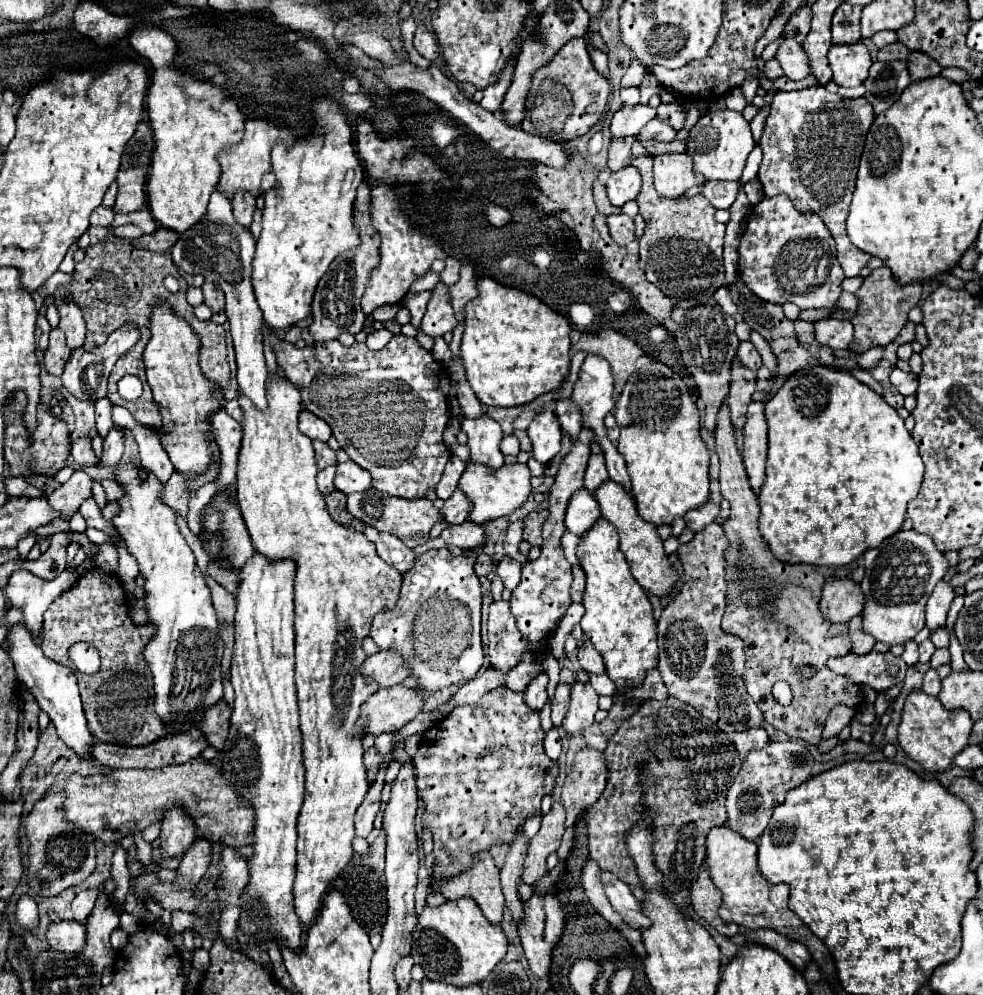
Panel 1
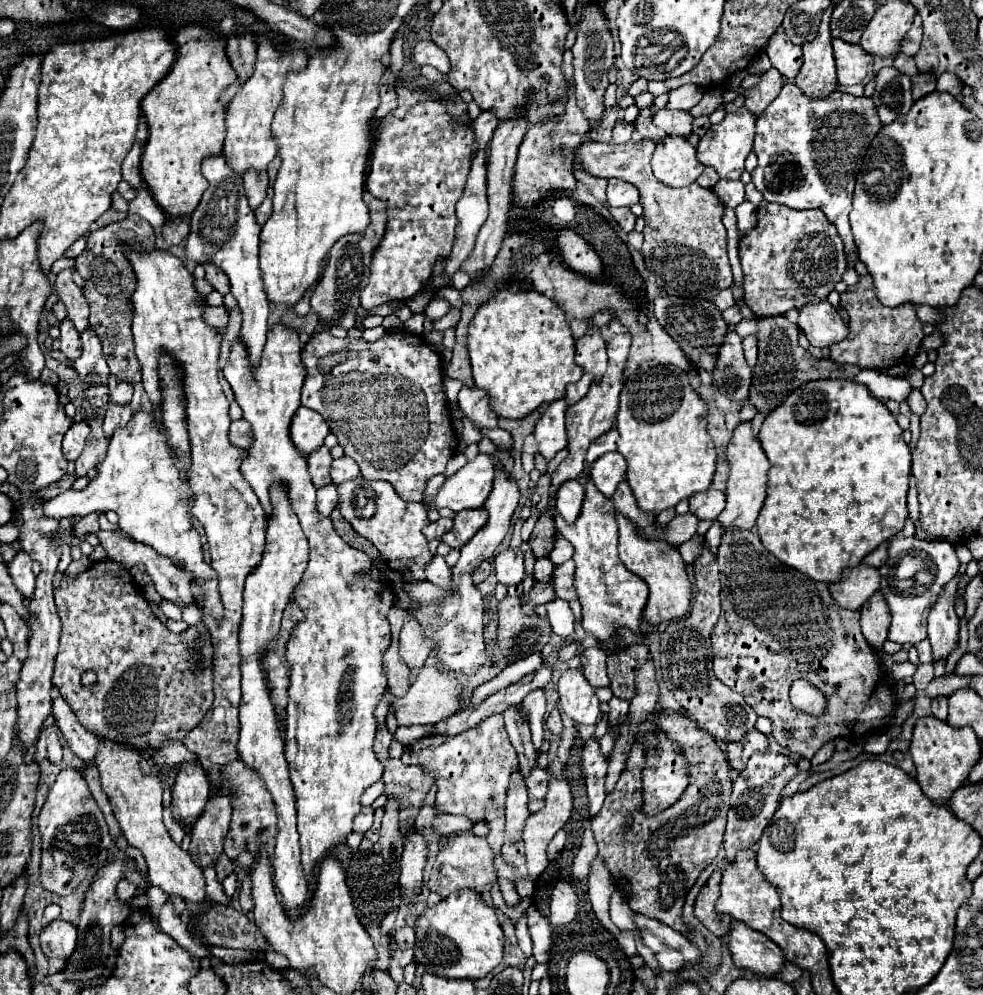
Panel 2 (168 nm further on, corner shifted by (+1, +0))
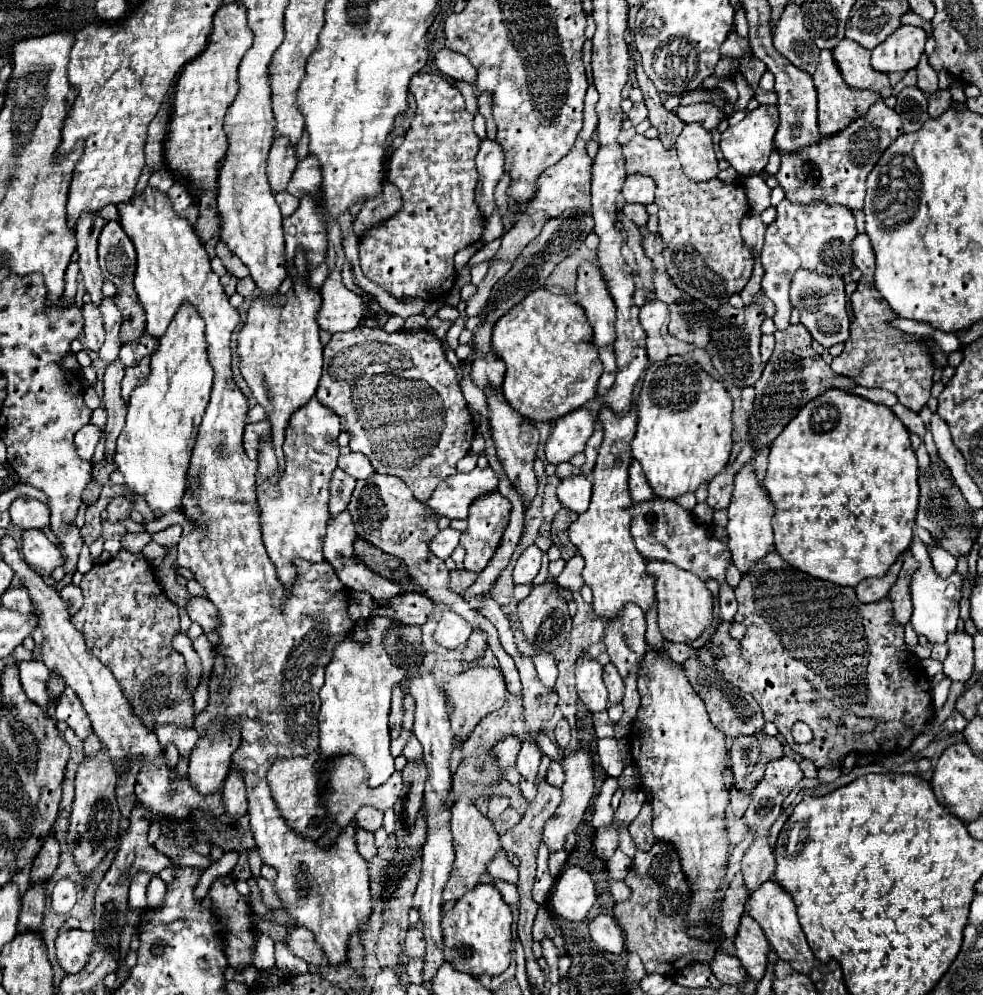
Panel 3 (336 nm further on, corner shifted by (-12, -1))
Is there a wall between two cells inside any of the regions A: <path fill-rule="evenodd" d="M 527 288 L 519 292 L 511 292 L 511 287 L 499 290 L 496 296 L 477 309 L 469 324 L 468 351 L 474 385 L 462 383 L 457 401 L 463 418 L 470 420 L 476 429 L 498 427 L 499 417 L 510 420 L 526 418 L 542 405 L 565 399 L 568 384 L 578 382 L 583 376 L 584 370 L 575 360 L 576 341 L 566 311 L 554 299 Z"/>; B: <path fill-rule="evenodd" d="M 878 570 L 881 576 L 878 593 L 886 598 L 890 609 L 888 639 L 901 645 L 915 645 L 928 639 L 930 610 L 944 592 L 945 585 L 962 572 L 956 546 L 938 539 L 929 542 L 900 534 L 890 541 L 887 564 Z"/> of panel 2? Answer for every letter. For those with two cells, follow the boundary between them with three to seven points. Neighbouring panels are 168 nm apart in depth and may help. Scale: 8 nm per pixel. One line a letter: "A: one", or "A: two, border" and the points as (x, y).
A: two, border (474, 385), (481, 387), (488, 394), (490, 407), (500, 416)
B: one

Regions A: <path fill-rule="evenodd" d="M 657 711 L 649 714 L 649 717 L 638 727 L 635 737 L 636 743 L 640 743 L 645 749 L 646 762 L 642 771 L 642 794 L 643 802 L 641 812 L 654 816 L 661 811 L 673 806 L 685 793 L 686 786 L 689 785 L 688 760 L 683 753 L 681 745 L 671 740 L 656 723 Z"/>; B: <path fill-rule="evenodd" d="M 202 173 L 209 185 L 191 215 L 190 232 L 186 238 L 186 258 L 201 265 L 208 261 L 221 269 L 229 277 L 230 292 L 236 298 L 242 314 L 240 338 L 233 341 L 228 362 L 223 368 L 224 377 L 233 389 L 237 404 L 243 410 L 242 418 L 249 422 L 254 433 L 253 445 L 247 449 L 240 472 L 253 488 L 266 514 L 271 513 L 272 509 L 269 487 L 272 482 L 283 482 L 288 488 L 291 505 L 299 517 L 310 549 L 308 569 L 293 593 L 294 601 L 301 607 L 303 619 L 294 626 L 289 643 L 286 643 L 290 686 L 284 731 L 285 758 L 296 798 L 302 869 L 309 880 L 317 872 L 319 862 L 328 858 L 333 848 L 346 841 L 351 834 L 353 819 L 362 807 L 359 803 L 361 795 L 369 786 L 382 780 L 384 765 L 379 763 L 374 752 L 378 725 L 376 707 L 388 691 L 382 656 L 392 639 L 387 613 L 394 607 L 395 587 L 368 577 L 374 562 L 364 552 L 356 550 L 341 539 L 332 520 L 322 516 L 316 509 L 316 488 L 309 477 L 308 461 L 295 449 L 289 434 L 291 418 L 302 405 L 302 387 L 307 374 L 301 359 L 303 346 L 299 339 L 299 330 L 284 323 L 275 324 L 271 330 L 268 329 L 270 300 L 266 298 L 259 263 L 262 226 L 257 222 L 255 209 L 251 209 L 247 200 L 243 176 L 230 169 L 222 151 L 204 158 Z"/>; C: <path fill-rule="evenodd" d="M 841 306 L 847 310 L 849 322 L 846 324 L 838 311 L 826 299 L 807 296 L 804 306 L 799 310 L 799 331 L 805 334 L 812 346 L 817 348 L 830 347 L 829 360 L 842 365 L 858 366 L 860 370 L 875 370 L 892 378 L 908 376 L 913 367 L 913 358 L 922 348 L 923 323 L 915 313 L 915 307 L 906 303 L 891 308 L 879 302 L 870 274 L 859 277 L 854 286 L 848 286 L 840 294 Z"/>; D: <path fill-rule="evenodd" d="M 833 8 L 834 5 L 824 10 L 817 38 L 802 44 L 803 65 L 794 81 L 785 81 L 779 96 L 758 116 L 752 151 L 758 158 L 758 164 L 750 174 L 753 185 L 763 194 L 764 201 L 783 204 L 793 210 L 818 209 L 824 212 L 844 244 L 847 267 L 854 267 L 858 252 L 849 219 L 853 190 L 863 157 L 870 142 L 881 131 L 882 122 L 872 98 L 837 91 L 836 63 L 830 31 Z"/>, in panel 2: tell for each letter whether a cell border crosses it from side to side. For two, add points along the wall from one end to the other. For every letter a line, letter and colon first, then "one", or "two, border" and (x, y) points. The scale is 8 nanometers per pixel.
A: one
B: two, border (268, 329), (259, 360), (254, 367), (249, 364), (248, 355), (240, 338)
C: two, border (848, 324), (845, 336), (829, 346)
D: two, border (794, 81), (810, 98), (828, 96), (836, 91)

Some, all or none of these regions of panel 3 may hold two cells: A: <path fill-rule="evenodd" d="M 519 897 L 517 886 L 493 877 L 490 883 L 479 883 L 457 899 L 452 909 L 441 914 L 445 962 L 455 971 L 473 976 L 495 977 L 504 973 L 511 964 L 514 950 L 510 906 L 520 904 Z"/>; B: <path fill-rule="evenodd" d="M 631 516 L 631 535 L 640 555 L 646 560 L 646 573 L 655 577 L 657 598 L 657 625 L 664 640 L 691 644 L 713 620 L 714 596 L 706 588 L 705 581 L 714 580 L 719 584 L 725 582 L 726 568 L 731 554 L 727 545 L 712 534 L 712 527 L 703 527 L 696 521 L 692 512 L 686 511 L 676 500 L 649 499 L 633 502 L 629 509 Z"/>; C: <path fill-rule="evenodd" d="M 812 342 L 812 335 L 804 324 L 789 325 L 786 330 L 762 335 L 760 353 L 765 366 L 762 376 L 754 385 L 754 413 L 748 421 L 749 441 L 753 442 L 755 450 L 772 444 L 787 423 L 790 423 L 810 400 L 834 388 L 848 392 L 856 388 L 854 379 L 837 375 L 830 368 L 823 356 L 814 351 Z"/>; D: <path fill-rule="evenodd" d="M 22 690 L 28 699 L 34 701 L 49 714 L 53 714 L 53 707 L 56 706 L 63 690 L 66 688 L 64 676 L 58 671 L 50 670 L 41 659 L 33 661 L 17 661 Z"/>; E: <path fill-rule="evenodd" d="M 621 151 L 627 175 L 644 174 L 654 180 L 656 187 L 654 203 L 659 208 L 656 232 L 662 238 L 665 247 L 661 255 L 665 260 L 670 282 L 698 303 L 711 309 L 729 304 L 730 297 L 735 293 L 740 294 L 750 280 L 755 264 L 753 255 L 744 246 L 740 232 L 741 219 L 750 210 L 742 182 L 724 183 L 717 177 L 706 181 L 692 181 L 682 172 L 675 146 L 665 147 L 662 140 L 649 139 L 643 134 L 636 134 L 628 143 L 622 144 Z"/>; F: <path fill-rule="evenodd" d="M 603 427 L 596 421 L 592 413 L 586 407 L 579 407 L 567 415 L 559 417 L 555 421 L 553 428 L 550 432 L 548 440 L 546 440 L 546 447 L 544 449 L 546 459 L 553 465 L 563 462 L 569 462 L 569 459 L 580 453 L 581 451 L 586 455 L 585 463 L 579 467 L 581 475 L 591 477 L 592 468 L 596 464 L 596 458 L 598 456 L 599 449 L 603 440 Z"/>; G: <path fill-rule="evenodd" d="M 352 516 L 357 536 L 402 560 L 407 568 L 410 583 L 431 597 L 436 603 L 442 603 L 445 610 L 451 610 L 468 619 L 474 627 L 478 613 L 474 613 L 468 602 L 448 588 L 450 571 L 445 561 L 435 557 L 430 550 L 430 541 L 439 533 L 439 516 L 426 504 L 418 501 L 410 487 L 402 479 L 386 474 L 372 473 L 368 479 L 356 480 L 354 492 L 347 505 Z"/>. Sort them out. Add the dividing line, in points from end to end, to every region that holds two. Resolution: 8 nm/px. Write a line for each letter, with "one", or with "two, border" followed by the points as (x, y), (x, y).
A: two, border (491, 881), (502, 899), (509, 906)
B: two, border (646, 560), (667, 560), (681, 568), (690, 570), (704, 582)
C: two, border (773, 334), (773, 349), (765, 363)
D: two, border (50, 670), (45, 687), (49, 703), (52, 707)
E: one
F: two, border (596, 421), (594, 429), (585, 443), (583, 452)
G: one

